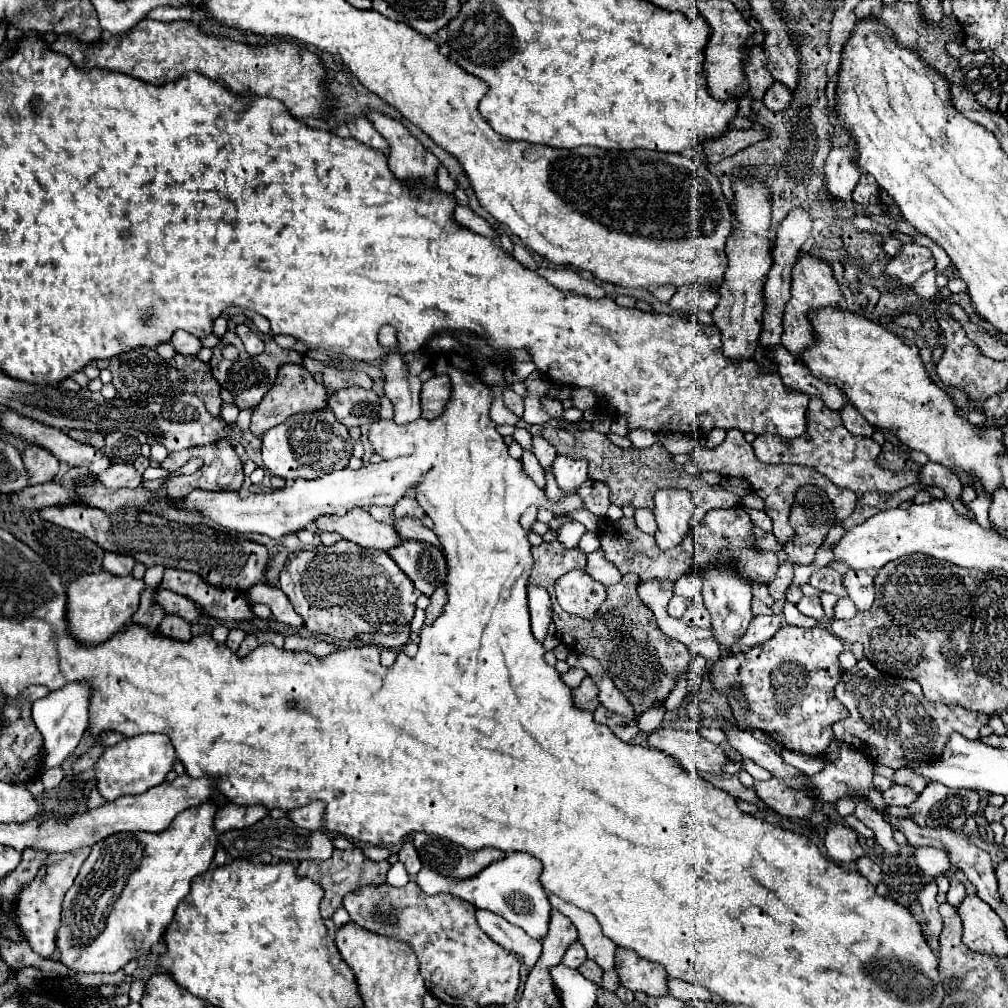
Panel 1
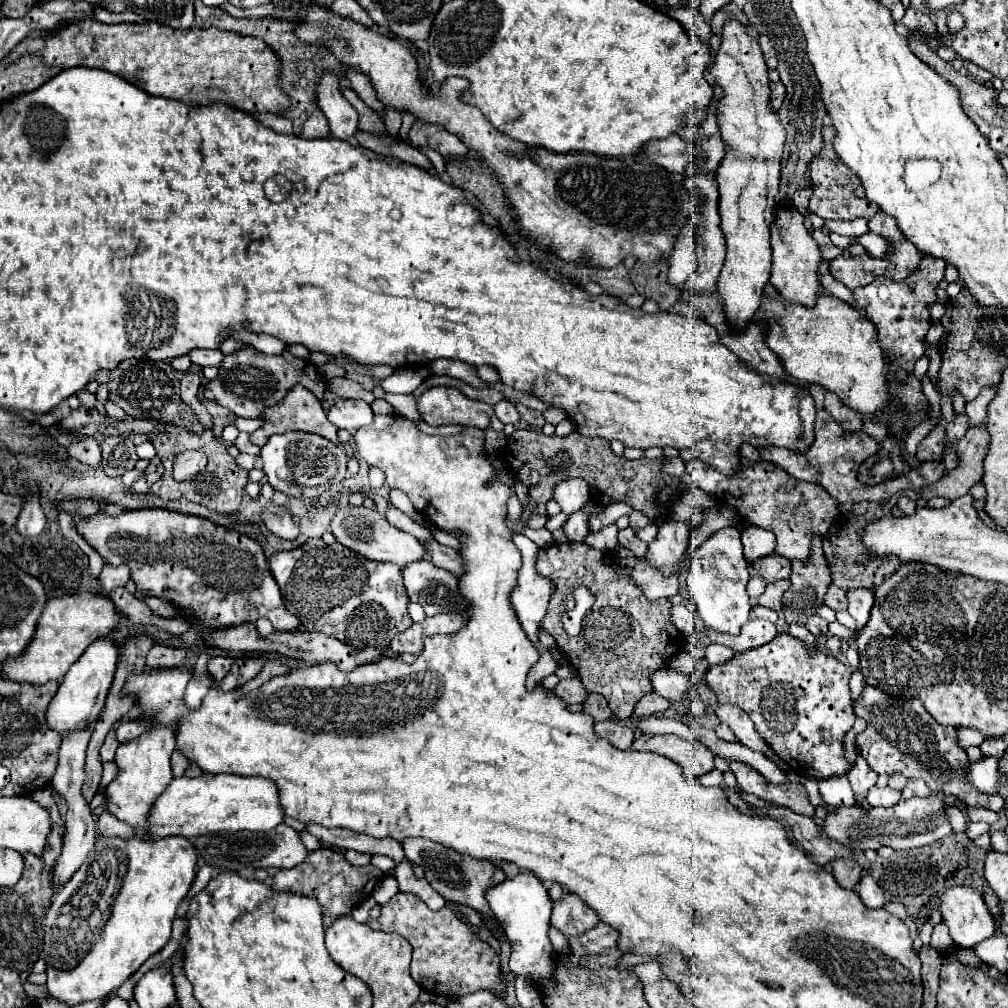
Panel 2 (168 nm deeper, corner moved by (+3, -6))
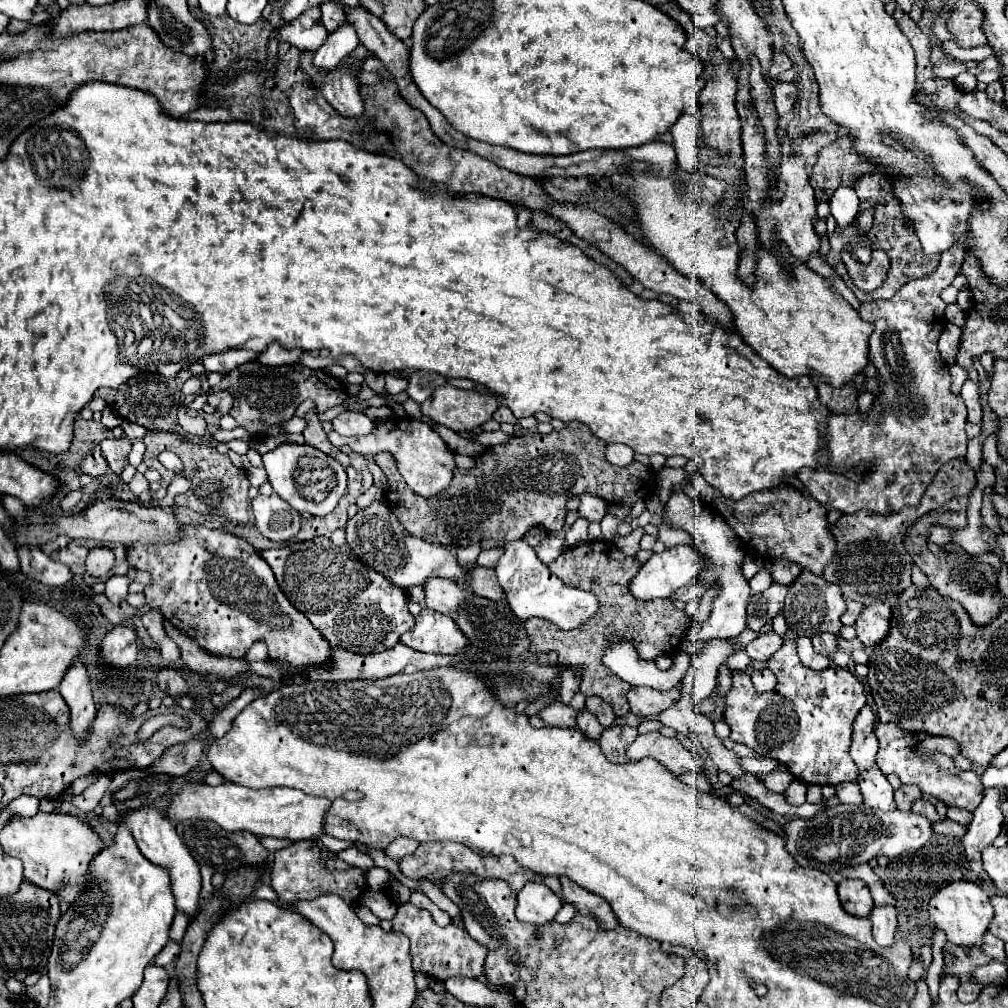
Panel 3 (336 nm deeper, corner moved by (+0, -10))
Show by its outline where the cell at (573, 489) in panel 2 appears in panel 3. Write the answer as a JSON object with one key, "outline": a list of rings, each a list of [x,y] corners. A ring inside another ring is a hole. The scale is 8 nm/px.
{"outline":[[[580,494],[580,506],[578,506],[578,514],[590,522],[600,522],[606,514],[606,502],[598,496],[592,494]]]}

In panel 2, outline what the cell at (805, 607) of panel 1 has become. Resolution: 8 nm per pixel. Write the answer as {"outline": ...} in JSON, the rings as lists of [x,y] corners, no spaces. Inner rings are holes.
{"outline":[[[815,614],[815,618],[809,618],[809,622],[807,622],[805,628],[807,628],[815,638],[819,638],[819,636],[827,634],[827,620],[823,620],[821,616]]]}

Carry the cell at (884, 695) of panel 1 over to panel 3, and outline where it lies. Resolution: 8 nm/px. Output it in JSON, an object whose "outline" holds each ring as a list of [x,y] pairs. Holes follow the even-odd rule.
{"outline":[[[880,720],[874,724],[874,732],[880,742],[876,762],[884,776],[896,774],[902,780],[902,784],[916,784],[922,790],[922,794],[928,794],[934,800],[944,802],[946,806],[964,808],[968,812],[974,812],[978,808],[978,802],[982,802],[982,792],[984,792],[980,784],[980,776],[972,770],[970,772],[958,770],[954,766],[954,760],[948,754],[942,754],[942,752],[920,754],[918,744],[920,744],[920,738],[926,734],[906,734],[906,730],[900,728],[900,724],[896,722],[882,724]]]}

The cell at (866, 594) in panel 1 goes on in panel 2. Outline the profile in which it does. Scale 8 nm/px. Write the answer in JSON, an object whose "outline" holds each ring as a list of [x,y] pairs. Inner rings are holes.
{"outline":[[[857,588],[857,590],[849,590],[847,598],[849,598],[847,612],[855,618],[857,630],[863,630],[863,626],[867,624],[867,620],[871,616],[871,608],[873,608],[873,602],[875,602],[873,592]]]}

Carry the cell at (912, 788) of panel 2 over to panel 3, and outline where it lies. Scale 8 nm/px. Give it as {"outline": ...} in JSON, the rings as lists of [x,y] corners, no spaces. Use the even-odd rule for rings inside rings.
{"outline":[[[916,800],[916,804],[912,806],[912,810],[914,812],[920,812],[920,814],[924,814],[926,818],[930,818],[932,822],[940,822],[942,818],[936,814],[936,808],[934,808],[934,804],[932,802],[928,802],[928,800]]]}

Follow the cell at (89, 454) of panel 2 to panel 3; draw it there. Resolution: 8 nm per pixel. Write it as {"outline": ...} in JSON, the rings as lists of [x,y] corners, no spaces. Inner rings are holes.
{"outline":[[[94,446],[94,450],[90,450],[90,454],[86,454],[86,458],[82,460],[82,466],[80,470],[92,478],[98,478],[98,476],[104,476],[108,472],[108,464],[106,460],[102,458],[102,452],[100,452],[100,446]]]}

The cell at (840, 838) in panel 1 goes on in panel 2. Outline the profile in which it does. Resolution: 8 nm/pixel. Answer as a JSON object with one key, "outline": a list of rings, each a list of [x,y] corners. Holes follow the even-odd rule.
{"outline":[[[837,858],[835,862],[831,862],[831,872],[835,876],[835,880],[847,888],[847,890],[855,890],[859,880],[861,880],[861,866],[853,860],[853,858]]]}

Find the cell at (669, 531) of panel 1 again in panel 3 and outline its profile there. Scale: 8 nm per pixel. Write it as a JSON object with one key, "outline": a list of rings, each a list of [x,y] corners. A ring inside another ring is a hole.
{"outline":[[[688,544],[666,548],[640,568],[636,578],[630,582],[630,592],[638,600],[668,598],[678,588],[692,582],[700,570],[700,554]]]}

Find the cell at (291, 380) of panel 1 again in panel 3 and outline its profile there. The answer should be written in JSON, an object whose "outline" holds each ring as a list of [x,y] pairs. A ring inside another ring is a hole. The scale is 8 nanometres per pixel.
{"outline":[[[312,408],[310,412],[306,412],[304,420],[306,420],[306,428],[304,428],[302,434],[304,434],[306,444],[310,444],[310,446],[322,450],[324,454],[336,458],[342,466],[350,466],[350,462],[348,462],[348,454],[344,454],[340,448],[336,448],[336,446],[330,444],[326,432],[324,432],[324,428],[322,428],[322,422],[318,420],[318,410]]]}

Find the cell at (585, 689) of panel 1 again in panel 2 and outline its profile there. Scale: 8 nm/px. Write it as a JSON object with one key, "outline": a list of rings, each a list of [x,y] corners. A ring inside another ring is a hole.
{"outline":[[[589,694],[587,702],[583,704],[583,710],[585,710],[585,714],[593,716],[595,722],[611,718],[611,710],[607,706],[607,700],[603,696],[599,696],[599,694]]]}

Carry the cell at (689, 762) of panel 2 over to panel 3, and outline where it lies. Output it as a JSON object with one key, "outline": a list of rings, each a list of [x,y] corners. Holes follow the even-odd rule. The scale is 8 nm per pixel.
{"outline":[[[660,732],[640,734],[634,740],[634,744],[626,750],[626,754],[630,760],[642,760],[646,756],[656,758],[676,776],[694,772],[702,764],[702,760],[694,752],[684,748],[676,738],[666,738]]]}

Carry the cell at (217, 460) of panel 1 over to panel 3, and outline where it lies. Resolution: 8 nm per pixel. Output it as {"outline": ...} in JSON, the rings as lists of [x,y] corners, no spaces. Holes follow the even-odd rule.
{"outline":[[[148,432],[144,436],[144,444],[146,444],[146,454],[144,454],[144,462],[148,468],[158,470],[162,474],[162,486],[160,490],[152,492],[152,502],[158,502],[166,496],[166,488],[168,484],[174,480],[174,472],[166,470],[160,462],[158,462],[158,454],[164,450],[170,450],[174,454],[178,454],[178,458],[182,460],[184,468],[182,468],[182,476],[190,480],[190,490],[186,494],[178,494],[176,506],[184,506],[190,508],[194,512],[200,514],[218,514],[228,518],[230,522],[236,524],[248,524],[250,522],[250,498],[248,498],[248,474],[242,468],[236,468],[232,464],[232,460],[226,454],[220,454],[214,446],[202,446],[202,444],[194,444],[184,440],[178,434],[172,432]],[[194,468],[198,468],[198,472],[194,472]]]}

